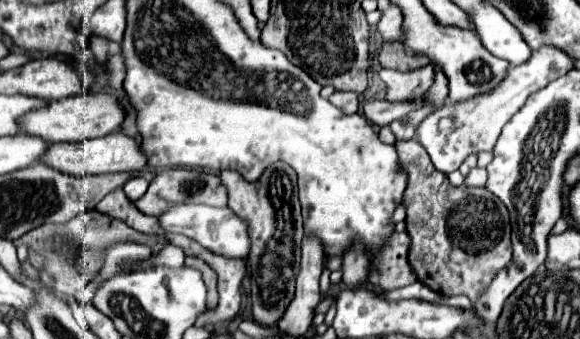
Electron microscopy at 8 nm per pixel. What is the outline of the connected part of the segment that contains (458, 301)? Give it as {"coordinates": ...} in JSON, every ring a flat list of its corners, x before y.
{"coordinates":[[441,295,441,300,446,305,451,305,454,307,462,307,462,308,472,308,472,303,470,302,469,298,465,295,460,296,452,296,447,297]]}

